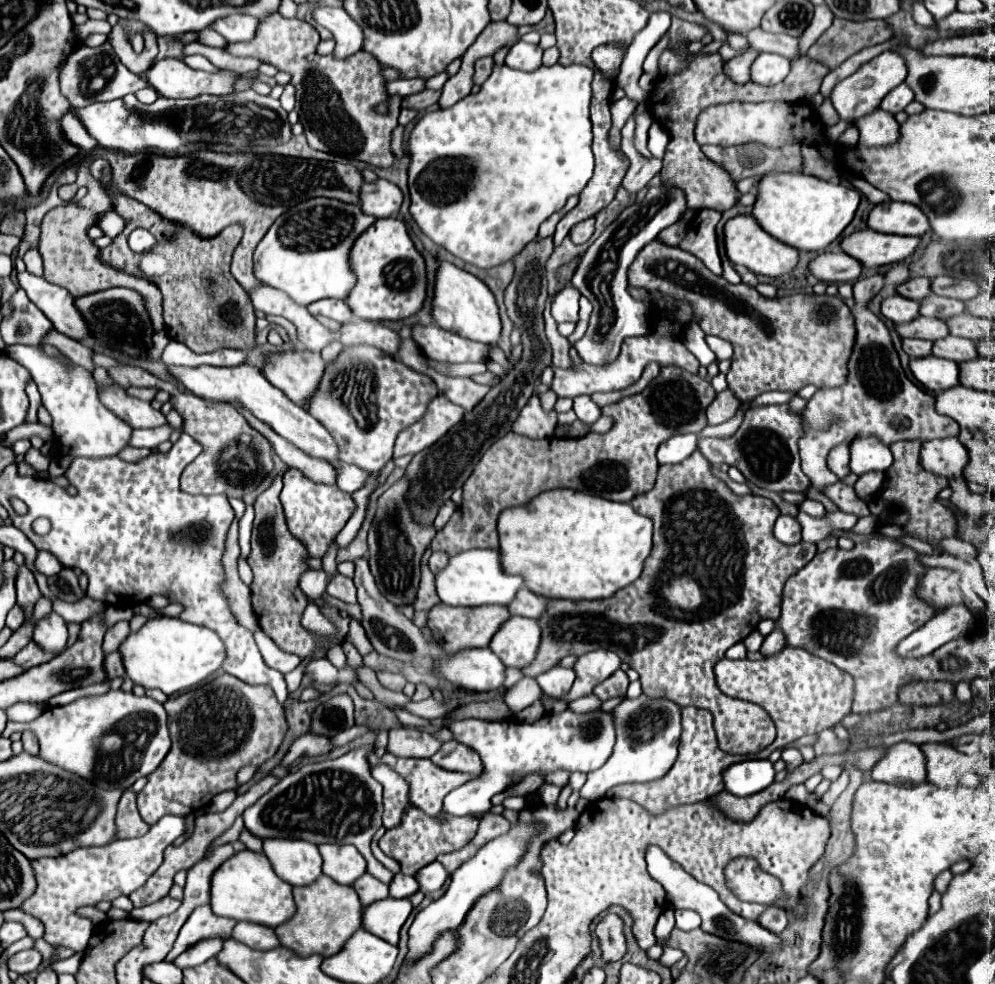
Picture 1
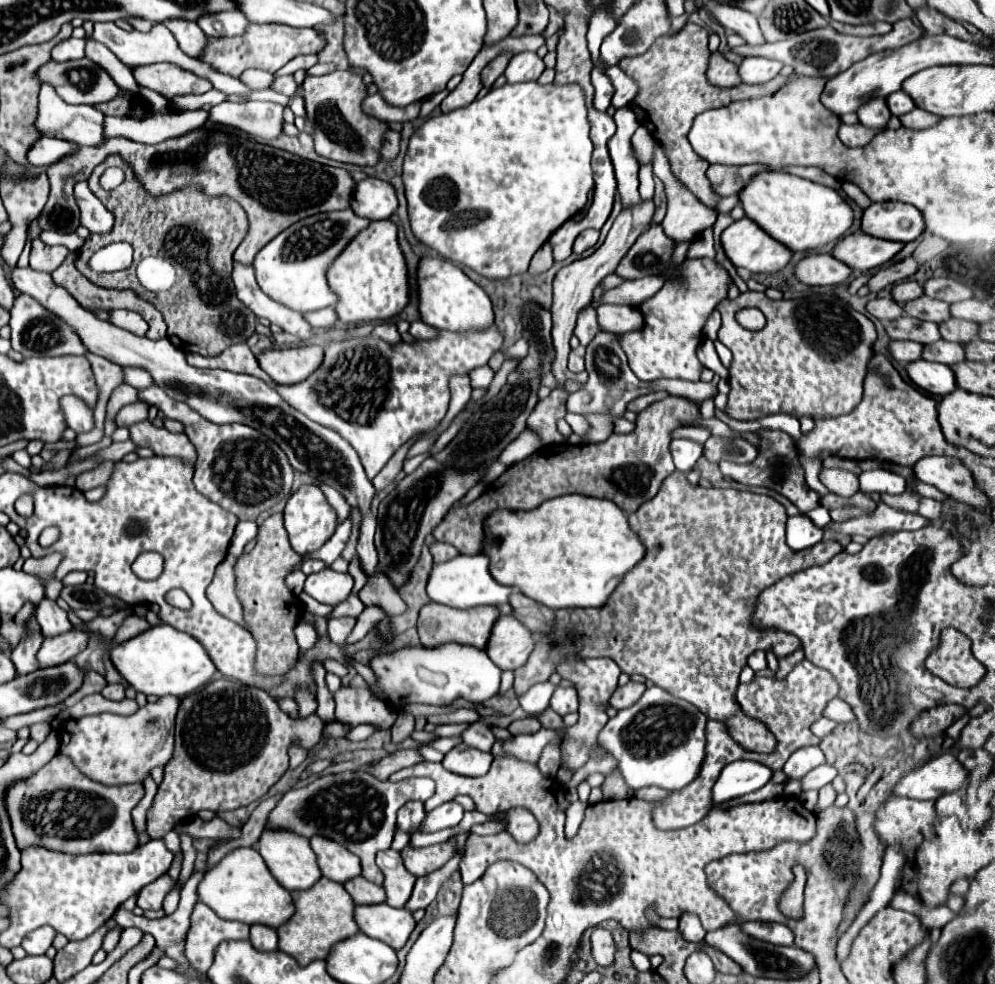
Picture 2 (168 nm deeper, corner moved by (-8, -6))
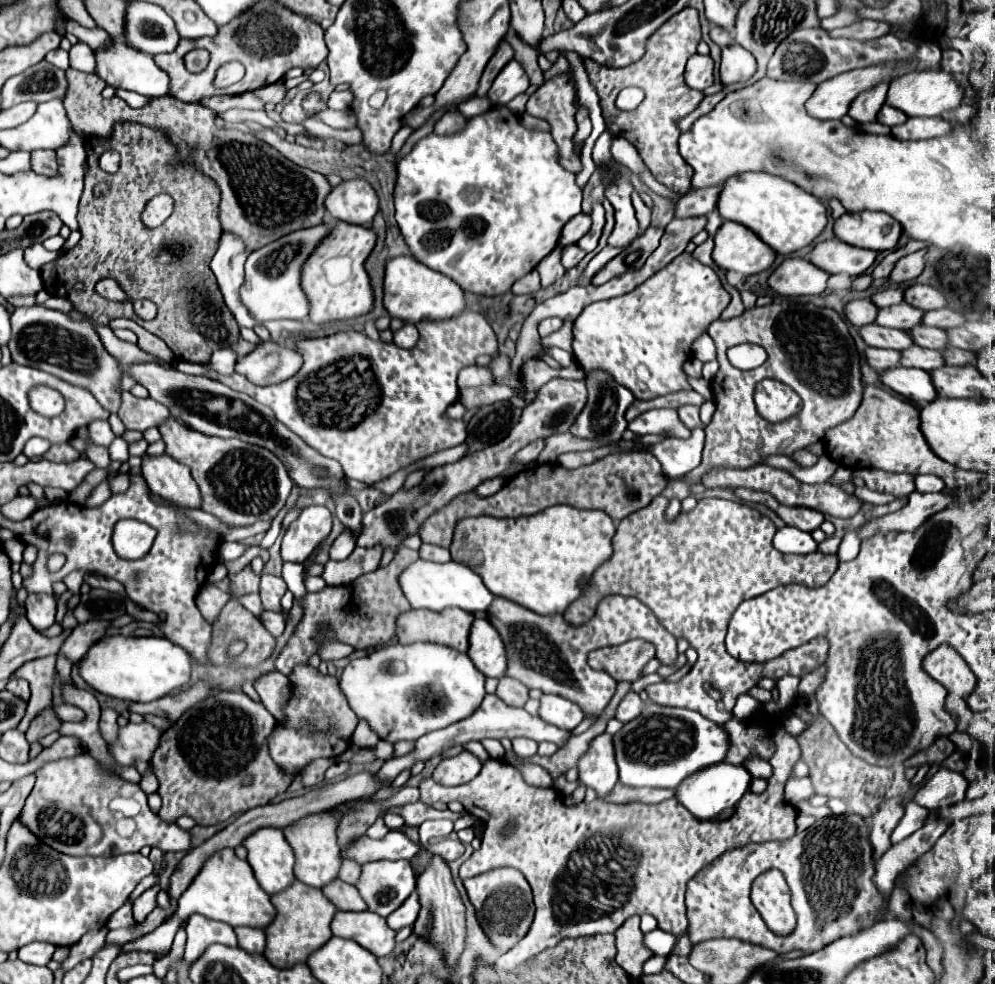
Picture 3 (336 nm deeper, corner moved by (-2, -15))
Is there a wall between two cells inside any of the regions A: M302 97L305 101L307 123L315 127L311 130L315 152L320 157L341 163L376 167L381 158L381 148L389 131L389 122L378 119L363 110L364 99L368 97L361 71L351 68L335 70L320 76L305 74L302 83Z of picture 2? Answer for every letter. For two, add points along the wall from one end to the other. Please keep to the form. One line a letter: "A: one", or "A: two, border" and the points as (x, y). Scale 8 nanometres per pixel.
A: one

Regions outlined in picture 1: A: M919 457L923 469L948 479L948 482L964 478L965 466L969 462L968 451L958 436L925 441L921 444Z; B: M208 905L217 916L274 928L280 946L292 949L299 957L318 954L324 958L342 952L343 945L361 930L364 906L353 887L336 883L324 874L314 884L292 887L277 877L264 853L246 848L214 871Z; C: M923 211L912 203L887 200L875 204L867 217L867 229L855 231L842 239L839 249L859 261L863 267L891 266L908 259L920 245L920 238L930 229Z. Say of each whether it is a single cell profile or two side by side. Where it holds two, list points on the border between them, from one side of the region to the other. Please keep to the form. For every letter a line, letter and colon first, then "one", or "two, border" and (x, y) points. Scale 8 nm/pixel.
A: one
B: two, border (293, 887), (291, 892), (295, 906), (294, 912), (274, 928)
C: two, border (867, 228), (872, 228), (878, 232), (920, 237)

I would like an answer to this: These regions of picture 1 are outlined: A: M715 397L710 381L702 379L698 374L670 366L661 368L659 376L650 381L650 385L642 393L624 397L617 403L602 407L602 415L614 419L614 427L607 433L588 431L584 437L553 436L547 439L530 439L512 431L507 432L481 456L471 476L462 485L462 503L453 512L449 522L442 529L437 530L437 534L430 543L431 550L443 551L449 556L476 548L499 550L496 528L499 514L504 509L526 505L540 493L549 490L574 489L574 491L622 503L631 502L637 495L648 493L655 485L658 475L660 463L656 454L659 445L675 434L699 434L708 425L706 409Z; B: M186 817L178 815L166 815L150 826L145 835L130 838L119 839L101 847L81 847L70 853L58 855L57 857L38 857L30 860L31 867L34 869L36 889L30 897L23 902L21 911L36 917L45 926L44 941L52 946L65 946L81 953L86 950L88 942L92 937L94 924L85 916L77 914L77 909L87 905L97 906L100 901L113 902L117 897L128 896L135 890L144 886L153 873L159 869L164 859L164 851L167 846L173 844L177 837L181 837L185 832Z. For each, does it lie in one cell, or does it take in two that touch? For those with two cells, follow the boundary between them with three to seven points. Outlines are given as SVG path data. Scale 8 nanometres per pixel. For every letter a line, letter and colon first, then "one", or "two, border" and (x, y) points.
A: one
B: one

